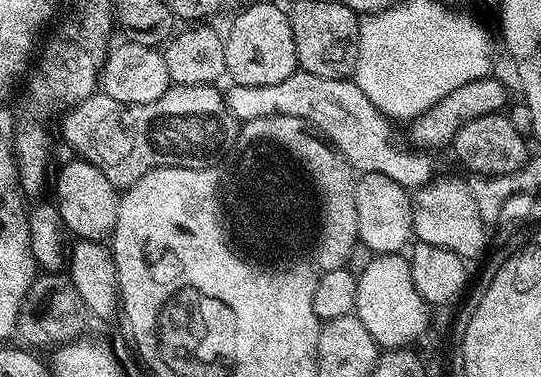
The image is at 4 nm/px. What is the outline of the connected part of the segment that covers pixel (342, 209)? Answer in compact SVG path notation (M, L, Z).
M281 115L242 122L241 136L245 139L253 139L265 133L273 135L277 141L283 141L283 145L291 145L291 149L295 149L295 153L307 161L307 169L315 173L315 181L319 181L319 189L323 189L323 197L327 197L327 229L323 229L323 245L319 245L319 262L329 270L346 269L349 255L353 255L353 247L361 244L357 231L356 174L344 157L336 153L319 133L312 131L301 119Z

